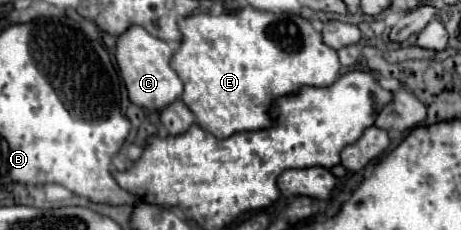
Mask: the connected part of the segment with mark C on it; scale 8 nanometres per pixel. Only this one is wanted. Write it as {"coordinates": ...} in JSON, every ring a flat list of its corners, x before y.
{"coordinates":[[140,26,128,28,118,38,116,60,120,66,122,78,126,82,128,96,134,104,148,108,148,110,164,110,168,104,172,104,174,100,178,100,182,96,182,80,170,66,172,56,174,56,174,52,170,50,170,46,164,40,154,38]]}

